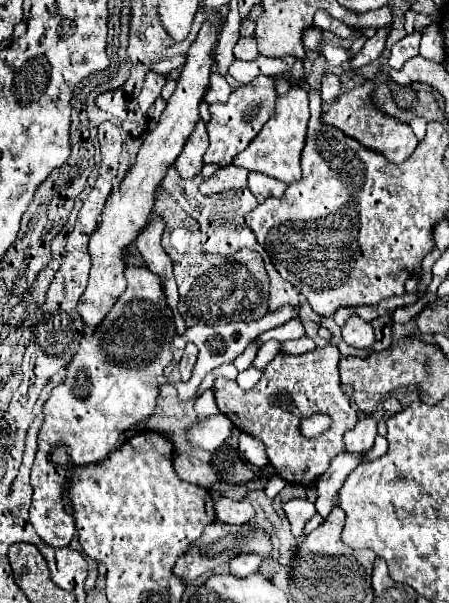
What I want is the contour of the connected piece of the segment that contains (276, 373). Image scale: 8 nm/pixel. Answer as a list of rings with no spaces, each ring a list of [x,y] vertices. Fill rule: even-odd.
[[[325,345],[307,355],[279,353],[263,369],[263,377],[251,391],[243,391],[237,381],[225,377],[217,377],[213,383],[219,411],[225,413],[239,431],[263,441],[269,463],[277,475],[291,485],[313,485],[327,471],[329,461],[345,451],[343,433],[357,423],[357,413],[339,381],[339,357],[341,353],[335,345]],[[313,413],[325,413],[333,423],[329,431],[317,439],[305,439],[299,433],[299,421]]]

